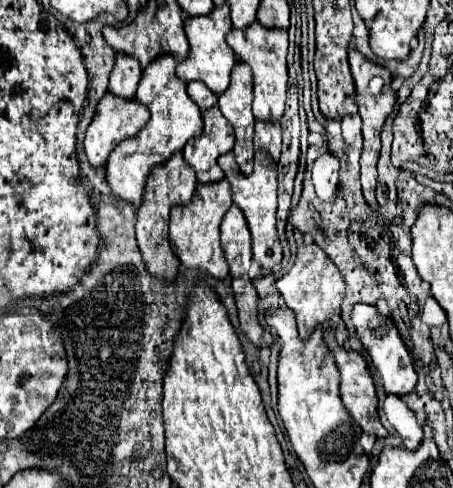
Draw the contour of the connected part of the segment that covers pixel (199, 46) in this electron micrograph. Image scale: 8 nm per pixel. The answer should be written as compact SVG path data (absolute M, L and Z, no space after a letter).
M227 4L215 6L211 10L211 14L205 14L205 16L189 16L187 22L185 22L185 34L189 38L189 54L187 54L185 60L181 60L177 64L179 78L185 80L185 82L199 80L209 90L213 90L215 94L223 94L229 88L229 74L231 74L233 66L237 64L235 52L225 42L225 36L231 28L233 28L233 24L231 24Z

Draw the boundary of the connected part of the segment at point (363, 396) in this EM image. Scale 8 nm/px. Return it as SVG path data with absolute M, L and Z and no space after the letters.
M337 342L331 352L341 372L341 400L347 412L367 434L385 438L387 430L377 416L377 392L369 364L359 352L347 350Z

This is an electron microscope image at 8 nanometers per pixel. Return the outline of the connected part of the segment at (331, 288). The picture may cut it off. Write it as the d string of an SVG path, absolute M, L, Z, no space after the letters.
M299 244L297 258L293 268L277 280L277 288L285 298L285 304L295 312L299 336L305 340L311 336L315 326L331 320L335 328L337 342L343 344L349 338L347 326L341 320L341 302L345 298L345 278L339 268L331 262L331 258L317 244Z

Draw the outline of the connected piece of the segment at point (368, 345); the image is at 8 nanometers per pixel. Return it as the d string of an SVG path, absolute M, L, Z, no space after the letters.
M355 304L351 320L353 320L355 328L357 328L359 340L363 342L365 350L371 356L371 362L375 364L375 368L379 370L379 374L383 378L385 392L395 394L395 396L409 394L417 384L417 372L413 368L413 358L409 354L407 346L403 344L393 320L387 318L387 316L381 316L379 310L375 306L371 306L371 304Z

